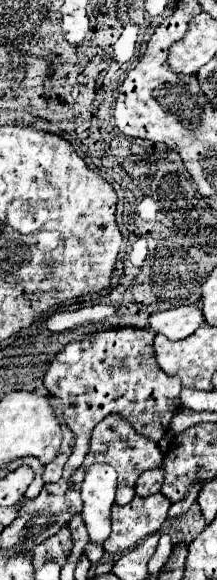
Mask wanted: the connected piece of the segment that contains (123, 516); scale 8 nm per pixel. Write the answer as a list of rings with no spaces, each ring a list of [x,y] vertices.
[[[162,494],[148,498],[134,496],[126,506],[112,506],[112,534],[104,542],[104,550],[124,554],[132,550],[142,538],[160,530],[168,516],[170,500]]]

